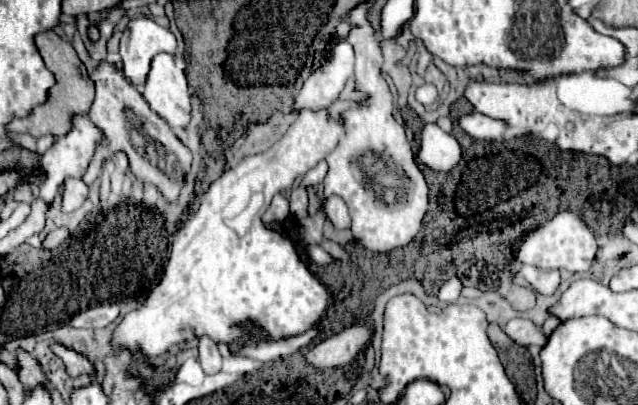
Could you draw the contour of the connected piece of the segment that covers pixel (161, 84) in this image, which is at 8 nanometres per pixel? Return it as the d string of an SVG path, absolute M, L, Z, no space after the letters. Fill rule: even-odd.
M157 53L153 57L153 63L151 63L151 71L149 71L147 83L145 83L143 97L149 103L149 107L161 119L165 119L171 127L187 127L187 123L191 119L191 89L187 85L185 71L179 65L175 65L175 55Z

